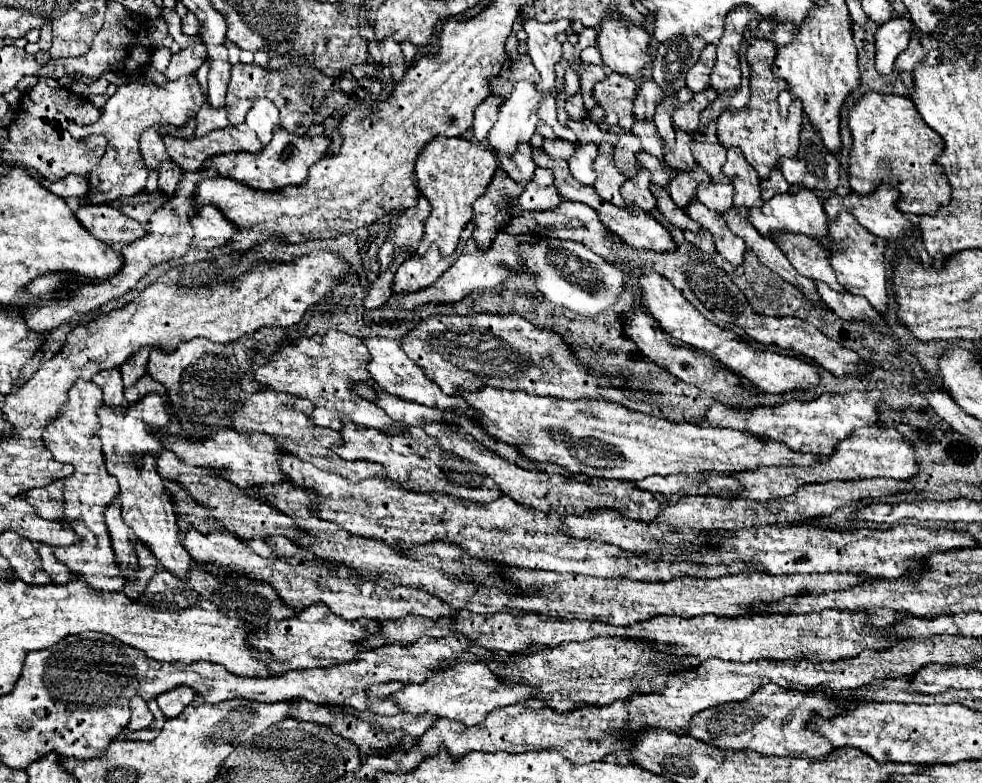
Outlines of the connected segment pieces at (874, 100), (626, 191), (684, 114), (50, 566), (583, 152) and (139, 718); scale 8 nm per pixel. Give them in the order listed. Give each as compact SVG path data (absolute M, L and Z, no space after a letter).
M882 93L864 95L850 109L850 131L854 137L854 147L850 151L850 187L858 195L870 195L874 187L890 185L900 191L898 207L902 207L902 213L912 213L912 215L934 215L940 207L950 203L950 185L944 169L936 161L944 151L944 141L934 129L930 129L924 123L912 99L900 95L882 95Z
M640 169L636 181L626 181L622 187L622 197L628 207L634 207L638 211L652 211L656 209L654 197L650 193L650 173L646 169Z
M714 89L696 93L696 95L692 97L692 101L688 101L688 103L684 103L684 105L680 105L680 107L676 109L676 113L674 113L674 125L687 134L692 134L692 132L696 130L696 125L698 125L700 113L702 113L708 105L712 105L714 99L716 99Z
M40 545L38 547L38 553L42 557L42 563L44 563L44 571L52 577L52 583L56 585L66 585L70 579L72 579L72 573L64 567L64 565L58 565L56 563L56 557L52 553L52 549L48 545Z
M578 143L576 145L576 153L570 157L568 165L570 165L570 173L576 181L580 183L586 183L586 185L594 185L594 179L596 179L596 171L592 169L592 163L598 155L598 147L594 147L592 143L584 145L584 143Z
M134 695L134 697L130 699L130 709L132 709L132 719L130 719L130 723L126 725L130 731L138 731L138 729L150 727L150 723L152 723L152 713L150 713L150 709L148 709L148 705L146 705L146 701L144 701L142 697Z

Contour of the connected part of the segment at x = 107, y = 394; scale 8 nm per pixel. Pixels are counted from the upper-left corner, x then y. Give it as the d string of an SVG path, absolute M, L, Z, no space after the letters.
M114 369L114 371L100 371L98 375L94 375L92 381L102 389L106 407L124 405L122 401L126 401L126 399L124 399L124 387L122 387L122 379L120 379L120 371L118 369Z

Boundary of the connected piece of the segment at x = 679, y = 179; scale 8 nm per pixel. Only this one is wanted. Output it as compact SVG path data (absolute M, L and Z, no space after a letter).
M702 167L694 169L694 171L690 171L690 173L678 173L678 175L670 181L668 193L670 193L672 201L678 203L680 207L684 207L684 211L686 211L688 203L694 201L696 193L698 193L698 185L700 185L702 181L710 181Z

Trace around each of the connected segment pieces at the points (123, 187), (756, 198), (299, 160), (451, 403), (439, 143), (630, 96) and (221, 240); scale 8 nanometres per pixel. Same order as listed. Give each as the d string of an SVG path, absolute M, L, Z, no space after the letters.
M186 75L178 81L168 81L164 87L156 87L142 79L142 81L132 81L128 85L118 87L118 91L104 105L102 115L96 123L92 123L88 127L72 123L68 129L72 137L90 137L94 133L100 133L108 139L108 147L106 147L106 153L104 153L100 165L96 169L92 169L88 175L88 193L86 193L86 197L80 199L80 205L86 205L86 203L106 205L106 203L114 203L116 199L132 197L132 195L140 193L144 189L146 177L148 177L148 169L144 167L140 149L138 149L140 135L148 127L158 125L158 123L174 125L174 127L186 125L186 121L198 113L202 103L206 103L206 97L204 97L196 77Z
M730 147L726 149L726 165L722 167L722 173L732 177L734 185L734 207L760 207L764 201L760 197L760 177L758 173L746 163L740 149Z
M276 129L272 143L264 147L260 153L226 153L218 157L210 157L204 163L204 169L216 169L220 177L234 179L244 183L256 191L276 191L286 185L300 185L308 179L308 169L326 155L330 139L326 137L306 137L306 135L292 135L284 129Z
M364 339L364 343L368 345L368 351L372 355L370 363L368 363L368 371L372 375L372 379L378 383L378 387L390 395L396 395L400 399L410 399L414 403L422 403L426 407L434 407L438 411L458 411L458 415L468 415L464 413L466 403L462 403L462 399L446 395L434 381L426 379L424 371L406 357L406 353L402 351L400 343L394 339Z
M432 139L432 143L422 149L416 161L416 179L418 187L422 189L422 195L430 201L430 217L426 219L424 237L418 247L418 255L422 257L432 243L438 245L442 257L452 255L452 251L458 245L462 229L472 221L472 203L480 195L484 195L486 187L490 185L490 179L494 177L498 163L492 151L488 151L478 141L468 139Z
M610 73L604 81L594 85L594 99L606 111L606 125L632 129L634 123L634 97L636 85L628 75Z
M214 205L200 207L192 217L190 225L194 229L194 239L190 243L192 251L210 251L214 247L222 247L230 237L236 235L234 223L226 219Z

